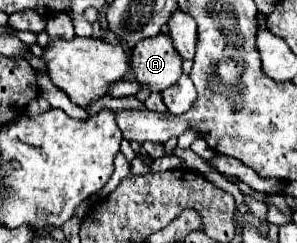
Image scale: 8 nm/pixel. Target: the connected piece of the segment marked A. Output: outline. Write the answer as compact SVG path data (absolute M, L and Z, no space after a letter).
M170 35L140 41L132 51L132 71L136 81L150 87L150 91L164 91L182 75L182 57L172 45Z

